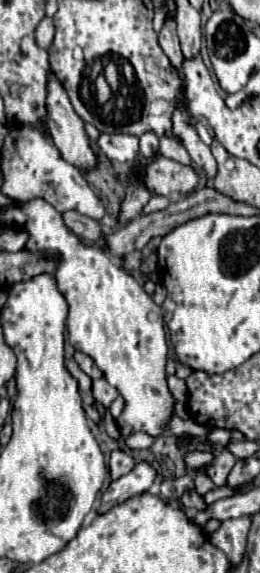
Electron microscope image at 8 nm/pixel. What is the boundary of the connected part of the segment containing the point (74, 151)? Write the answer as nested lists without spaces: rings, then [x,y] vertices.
[[[54,72],[48,74],[46,110],[48,114],[44,116],[44,122],[56,148],[60,150],[60,156],[76,168],[90,170],[96,164],[96,156],[88,144],[84,122],[74,112],[62,82],[54,76]]]

